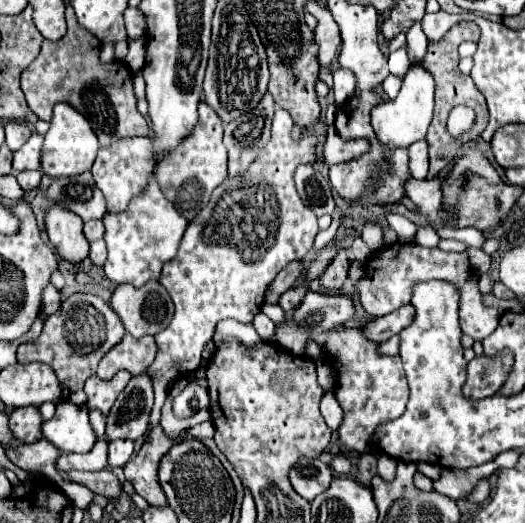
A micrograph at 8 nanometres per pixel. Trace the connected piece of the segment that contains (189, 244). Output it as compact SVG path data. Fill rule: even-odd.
M278 108L272 120L272 136L268 140L268 144L264 146L264 150L256 156L254 164L250 166L248 172L238 174L234 178L224 180L210 196L210 202L198 212L198 216L188 224L184 238L180 242L180 250L176 254L174 260L166 262L160 274L160 284L168 290L172 302L174 302L174 318L168 324L166 330L162 330L160 334L156 334L156 344L158 344L158 354L156 360L152 362L152 366L148 368L148 376L152 378L154 384L154 394L156 394L156 402L150 414L150 426L160 424L160 408L166 400L168 388L172 382L186 378L188 374L192 374L198 366L200 366L200 354L202 348L208 340L212 340L214 328L220 320L224 318L236 318L244 324L252 322L252 318L260 312L262 304L264 304L264 292L268 288L268 284L276 278L276 274L292 260L304 260L306 254L310 252L314 238L318 234L318 224L316 224L316 216L314 212L310 212L308 206L302 204L296 186L294 186L294 170L298 164L314 164L318 160L316 156L316 144L318 138L312 130L304 130L300 140L292 138L292 116ZM258 186L262 186L262 226L256 224L254 216L248 216L244 212L244 206L250 206L250 198L252 194L256 194Z

